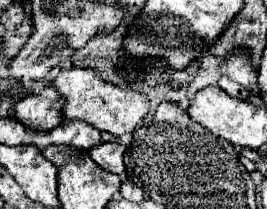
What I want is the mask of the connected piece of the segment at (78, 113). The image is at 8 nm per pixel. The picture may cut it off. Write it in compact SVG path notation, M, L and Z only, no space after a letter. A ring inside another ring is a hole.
M72 67L58 73L58 77L52 81L52 85L58 89L58 93L66 99L66 105L62 109L64 119L82 119L86 123L92 123L100 131L108 131L116 137L132 133L134 127L146 117L150 111L148 95L142 91L136 91L128 85L114 85L110 81L104 81L100 77L100 71L90 67Z

